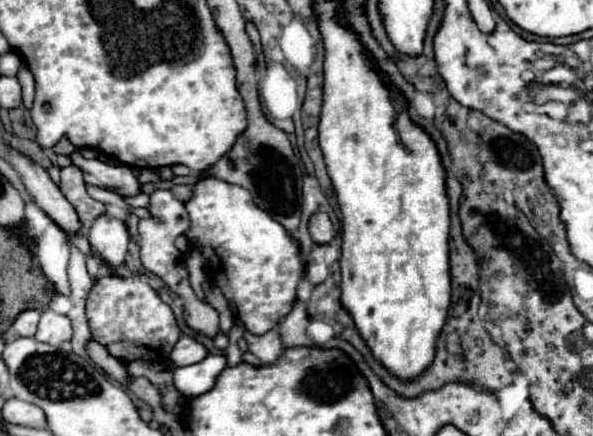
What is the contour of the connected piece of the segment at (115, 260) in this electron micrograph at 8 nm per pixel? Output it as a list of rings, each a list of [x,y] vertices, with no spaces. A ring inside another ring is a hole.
[[[107,213],[99,215],[89,229],[89,243],[97,257],[101,257],[109,267],[119,267],[125,261],[129,231],[127,225]]]

